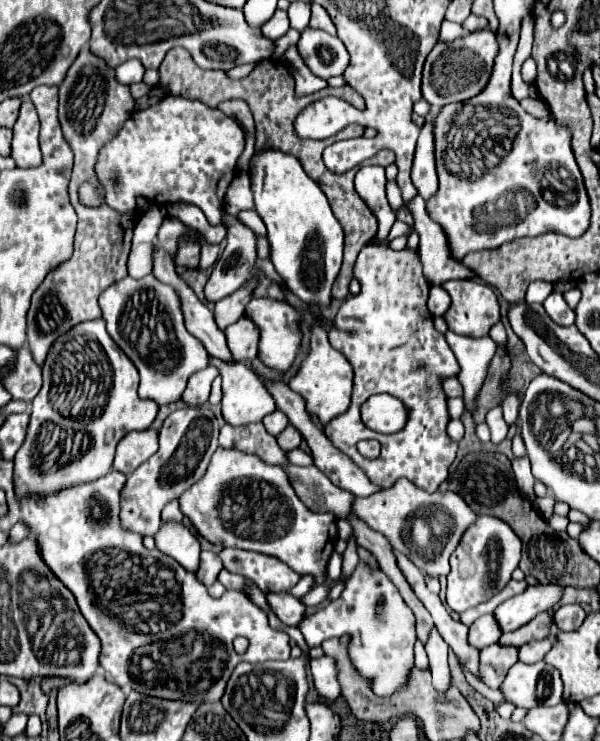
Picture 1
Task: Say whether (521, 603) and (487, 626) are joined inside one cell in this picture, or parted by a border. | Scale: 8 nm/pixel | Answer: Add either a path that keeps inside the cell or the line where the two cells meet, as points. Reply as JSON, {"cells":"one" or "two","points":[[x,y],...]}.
{"cells":"two","points":[[494,613],[495,619],[498,621],[499,627],[502,629],[503,633]]}

